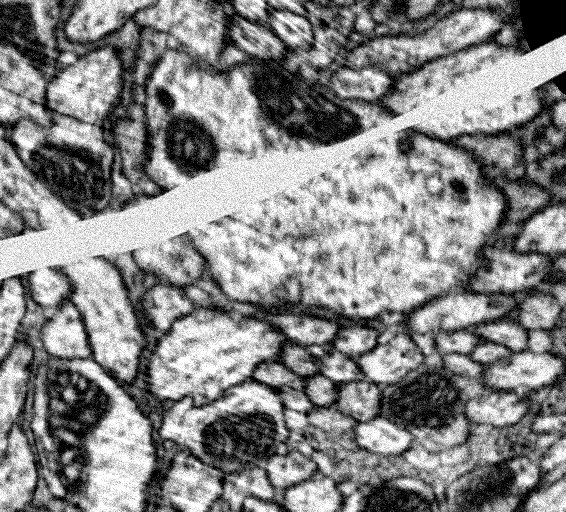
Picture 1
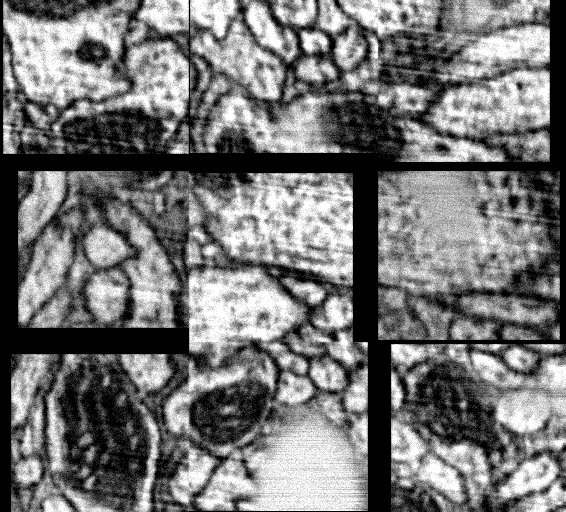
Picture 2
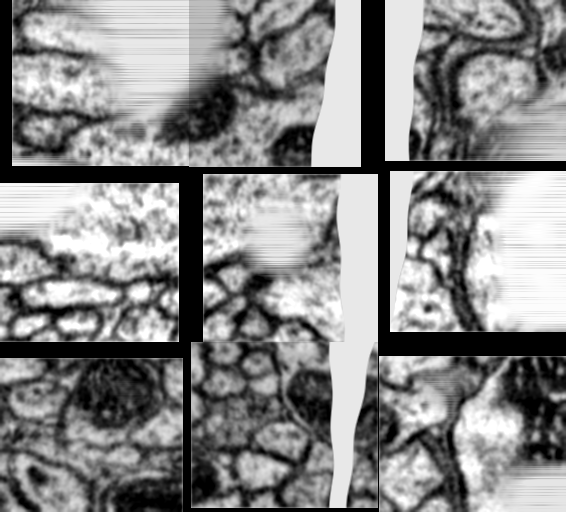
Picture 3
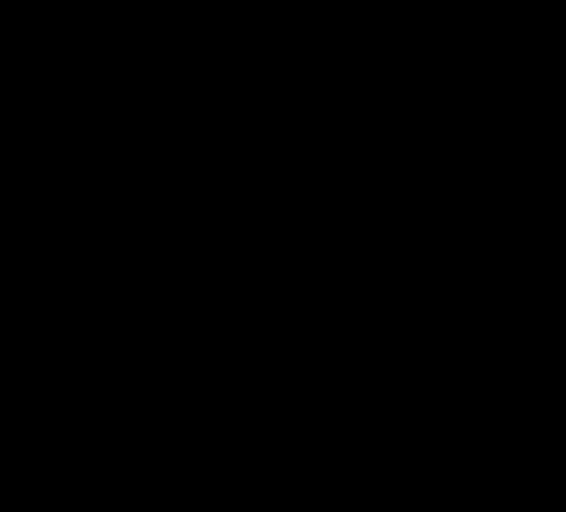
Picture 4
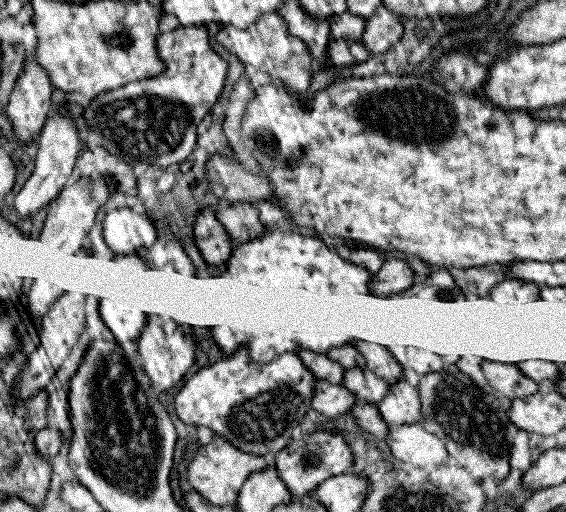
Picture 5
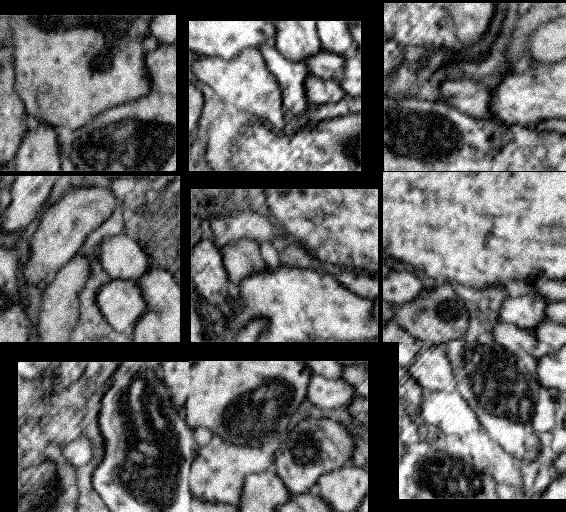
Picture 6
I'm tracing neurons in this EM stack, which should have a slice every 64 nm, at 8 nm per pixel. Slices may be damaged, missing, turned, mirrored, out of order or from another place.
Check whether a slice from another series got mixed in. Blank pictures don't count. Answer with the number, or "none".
none

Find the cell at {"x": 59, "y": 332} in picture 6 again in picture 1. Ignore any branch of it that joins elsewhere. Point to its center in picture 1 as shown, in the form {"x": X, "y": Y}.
{"x": 12, "y": 487}

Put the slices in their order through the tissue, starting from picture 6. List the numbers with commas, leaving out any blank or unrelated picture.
6, 5, 2, 3, 1

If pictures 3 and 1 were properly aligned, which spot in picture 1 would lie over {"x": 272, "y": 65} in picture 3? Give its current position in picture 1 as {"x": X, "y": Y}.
{"x": 218, "y": 39}

